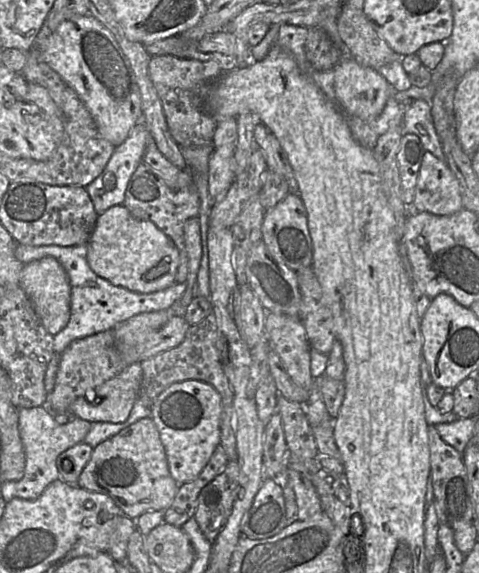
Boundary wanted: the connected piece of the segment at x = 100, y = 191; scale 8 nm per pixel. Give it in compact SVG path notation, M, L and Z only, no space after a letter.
M143 121L138 123L128 138L116 147L104 171L85 188L98 216L113 206L123 205L128 183L138 165L143 161L143 155L151 137L145 123Z

